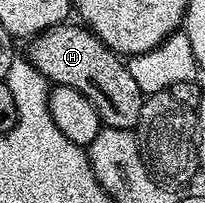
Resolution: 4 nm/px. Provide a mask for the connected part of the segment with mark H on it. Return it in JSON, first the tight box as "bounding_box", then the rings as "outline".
{"bounding_box":[25,23,145,130],"outline":[[[64,23],[36,33],[30,38],[31,46],[25,53],[26,60],[52,86],[64,85],[81,91],[93,107],[97,107],[99,120],[108,129],[134,130],[139,123],[145,92],[140,78],[131,73],[130,64],[120,54],[114,53],[100,37],[82,24]]]}

